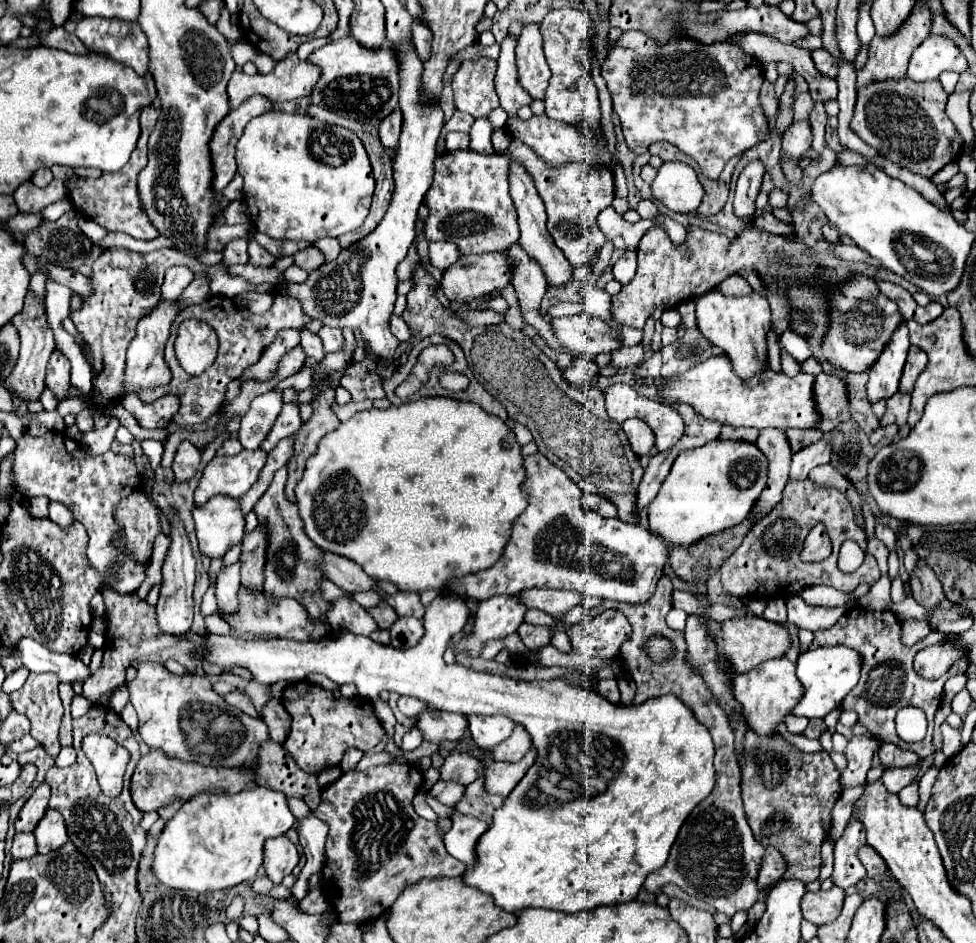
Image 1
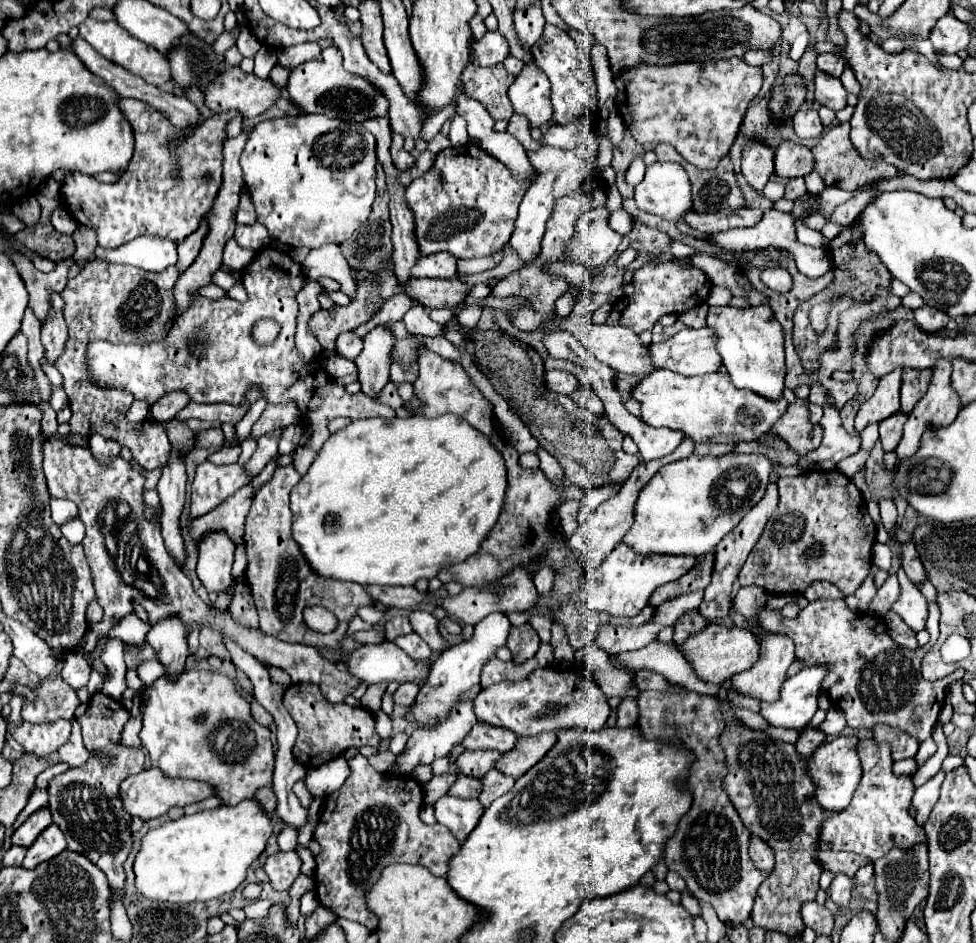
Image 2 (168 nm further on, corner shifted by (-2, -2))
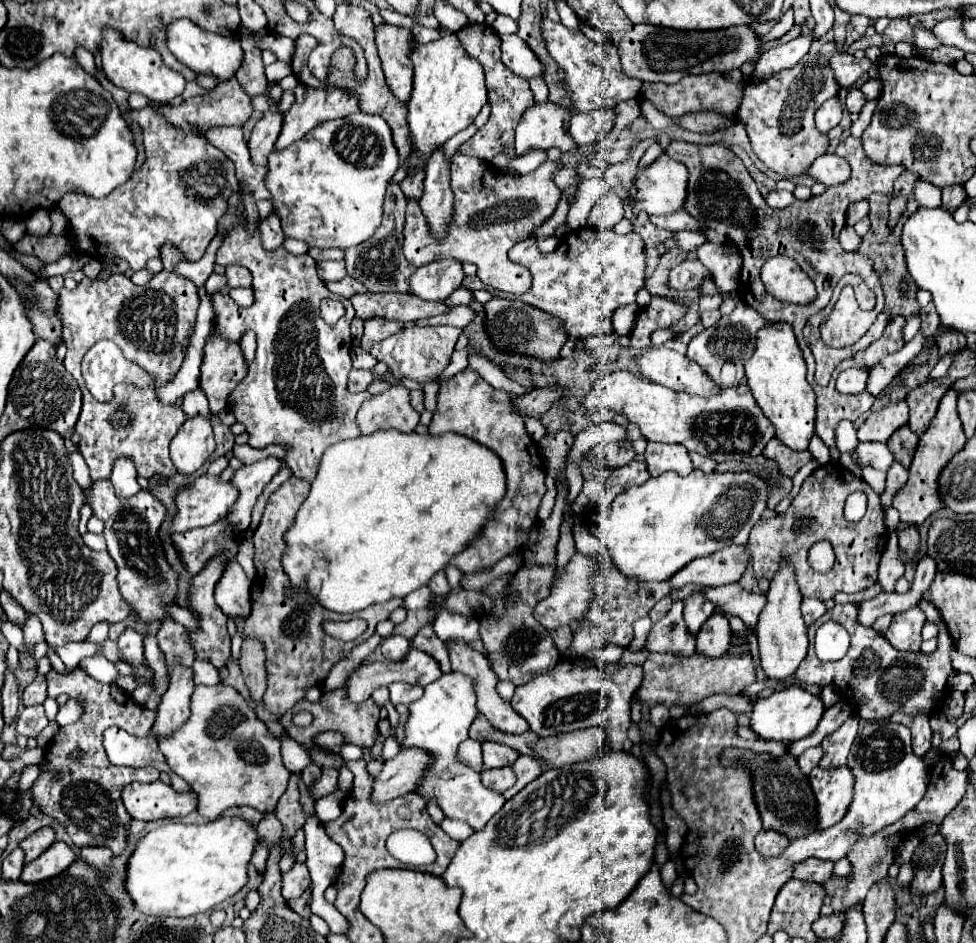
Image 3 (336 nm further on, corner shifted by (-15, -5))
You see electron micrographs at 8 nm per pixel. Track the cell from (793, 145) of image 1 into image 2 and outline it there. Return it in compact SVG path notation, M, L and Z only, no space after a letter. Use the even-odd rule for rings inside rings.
M800 110L794 116L794 130L800 138L816 138L822 134L822 122L818 110Z

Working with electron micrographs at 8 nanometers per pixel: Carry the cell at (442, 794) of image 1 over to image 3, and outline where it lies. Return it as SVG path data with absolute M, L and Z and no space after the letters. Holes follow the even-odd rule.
M511 767L487 769L487 771L481 773L481 783L483 783L483 787L489 787L493 791L503 793L505 789L509 789L515 783L515 775L513 775Z

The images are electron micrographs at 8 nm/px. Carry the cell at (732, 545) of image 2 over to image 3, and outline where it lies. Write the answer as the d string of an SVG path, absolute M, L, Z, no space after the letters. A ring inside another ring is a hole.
M713 613L707 623L703 623L697 639L697 651L701 651L703 655L711 655L711 657L719 657L723 653L727 653L727 649L731 647L731 627L729 627L729 619L723 613Z

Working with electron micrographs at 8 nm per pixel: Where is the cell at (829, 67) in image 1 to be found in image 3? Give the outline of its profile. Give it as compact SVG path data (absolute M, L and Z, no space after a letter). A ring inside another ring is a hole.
M839 53L831 57L831 69L835 71L835 79L841 87L849 89L861 75L865 75L871 67L871 61L867 57L863 59L855 59L849 53Z

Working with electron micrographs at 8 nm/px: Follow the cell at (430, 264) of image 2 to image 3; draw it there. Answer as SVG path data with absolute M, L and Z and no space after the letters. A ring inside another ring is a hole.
M441 259L441 261L419 267L411 275L411 293L427 301L447 299L461 285L463 277L465 273L459 261Z

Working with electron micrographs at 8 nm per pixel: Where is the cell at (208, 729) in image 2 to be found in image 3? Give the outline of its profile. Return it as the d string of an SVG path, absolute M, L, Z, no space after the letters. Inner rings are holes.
M225 683L217 685L197 685L191 695L191 715L173 735L159 739L159 751L165 755L169 769L185 779L191 789L199 795L199 815L207 821L217 819L225 809L235 805L249 805L257 811L275 809L279 797L287 789L291 773L285 769L279 753L279 739L265 727L265 723L247 705L243 695Z

